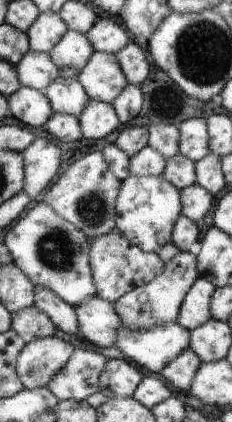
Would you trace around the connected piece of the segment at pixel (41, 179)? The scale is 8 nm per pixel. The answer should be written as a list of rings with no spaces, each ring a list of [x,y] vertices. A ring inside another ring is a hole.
[[[38,138],[24,155],[26,162],[24,191],[35,201],[35,198],[41,196],[43,188],[47,188],[59,174],[61,150],[53,140]]]

